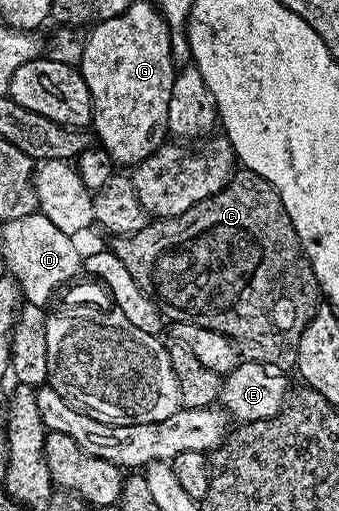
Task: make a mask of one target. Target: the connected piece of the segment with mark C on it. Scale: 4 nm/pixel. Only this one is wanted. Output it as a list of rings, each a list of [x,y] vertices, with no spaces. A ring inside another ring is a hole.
[[[240,168],[227,182],[227,186],[221,191],[217,191],[217,195],[189,207],[189,211],[185,211],[176,217],[152,220],[141,231],[126,235],[115,235],[110,238],[110,241],[110,253],[117,255],[117,259],[121,259],[121,263],[125,263],[125,271],[129,271],[129,275],[133,275],[133,279],[139,284],[141,291],[145,291],[145,295],[153,299],[153,303],[168,322],[188,321],[197,327],[221,331],[221,335],[225,335],[239,346],[239,352],[246,360],[256,361],[262,365],[274,367],[279,371],[287,371],[290,365],[292,368],[298,362],[299,340],[305,331],[305,327],[320,308],[321,290],[319,280],[315,278],[313,267],[301,247],[297,231],[285,211],[285,203],[281,203],[281,195],[277,195],[275,188],[265,179],[261,179],[261,175],[252,173],[250,169]]]

